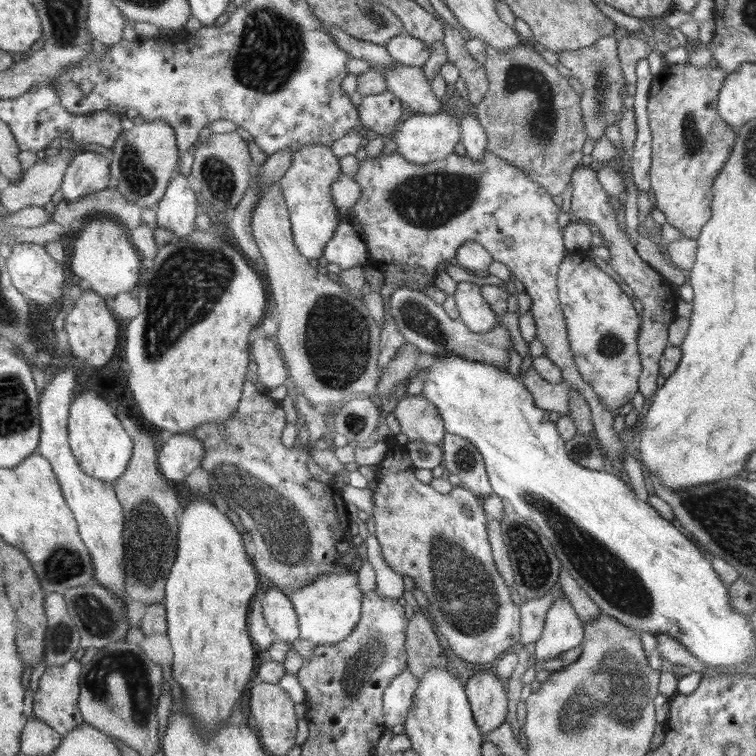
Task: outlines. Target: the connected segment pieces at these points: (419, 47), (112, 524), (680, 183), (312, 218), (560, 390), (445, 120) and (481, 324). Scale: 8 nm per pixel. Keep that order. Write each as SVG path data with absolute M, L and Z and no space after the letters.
M408 34L391 38L385 44L391 58L409 67L422 67L430 56L429 48L419 38L412 38Z
M74 365L59 366L60 371L48 381L38 394L40 413L40 440L36 452L52 465L62 495L75 516L80 538L90 553L95 584L107 588L112 594L123 599L125 593L125 556L123 543L123 508L117 500L115 490L84 472L75 459L69 445L68 417L70 405L75 398L76 372Z
M689 61L682 64L666 65L653 76L649 90L647 111L651 128L651 170L650 182L656 207L667 218L668 224L678 228L682 235L697 240L701 228L710 220L713 201L712 185L714 179L724 167L730 156L732 144L735 143L736 129L726 124L719 115L717 98L727 72L714 65L703 67L691 65Z
M304 145L293 154L288 171L279 180L282 194L292 220L297 250L308 259L323 256L326 243L342 220L334 204L331 184L342 174L339 159L329 145Z
M533 366L524 374L520 370L520 380L532 395L536 408L557 412L560 417L568 416L568 388L566 388L566 383L548 383L540 377Z
M450 109L438 114L416 113L410 116L400 128L389 137L396 142L396 153L412 164L424 165L444 160L454 152L454 146L461 142L462 129Z
M462 281L454 293L460 320L475 333L488 332L499 323L498 315L481 295L476 283Z

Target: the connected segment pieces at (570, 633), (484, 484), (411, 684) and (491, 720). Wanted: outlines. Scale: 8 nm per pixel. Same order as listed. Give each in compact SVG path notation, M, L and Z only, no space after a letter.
M566 596L553 600L542 631L532 655L533 661L538 663L558 656L562 651L576 648L584 640L583 622Z
M446 433L442 450L445 472L459 476L461 486L481 498L493 494L483 456L472 442Z
M405 668L385 688L383 713L386 729L392 729L396 724L405 724L418 685L419 680Z
M479 671L468 679L467 694L476 726L482 734L496 730L507 717L507 693L490 671Z

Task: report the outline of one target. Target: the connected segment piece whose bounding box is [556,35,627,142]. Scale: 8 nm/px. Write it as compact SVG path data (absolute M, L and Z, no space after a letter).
M602 36L594 44L573 51L556 52L558 62L570 69L571 76L578 79L584 88L580 97L582 120L588 139L595 142L605 136L610 126L617 124L616 116L624 111L623 99L627 85L624 80L621 62L617 53L615 36Z

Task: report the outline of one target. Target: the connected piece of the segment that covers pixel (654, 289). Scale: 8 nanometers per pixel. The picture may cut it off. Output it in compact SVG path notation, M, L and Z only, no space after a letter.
M579 164L571 174L572 197L571 209L579 221L586 222L599 233L605 241L610 253L610 266L618 272L620 278L632 288L636 298L642 304L642 317L637 349L641 361L641 374L638 380L639 391L646 399L653 398L658 391L659 362L664 349L668 345L668 326L678 317L676 314L678 296L673 286L658 271L655 271L647 262L636 253L630 243L630 237L622 224L622 216L613 213L608 203L608 194L597 179L596 166L583 167Z

